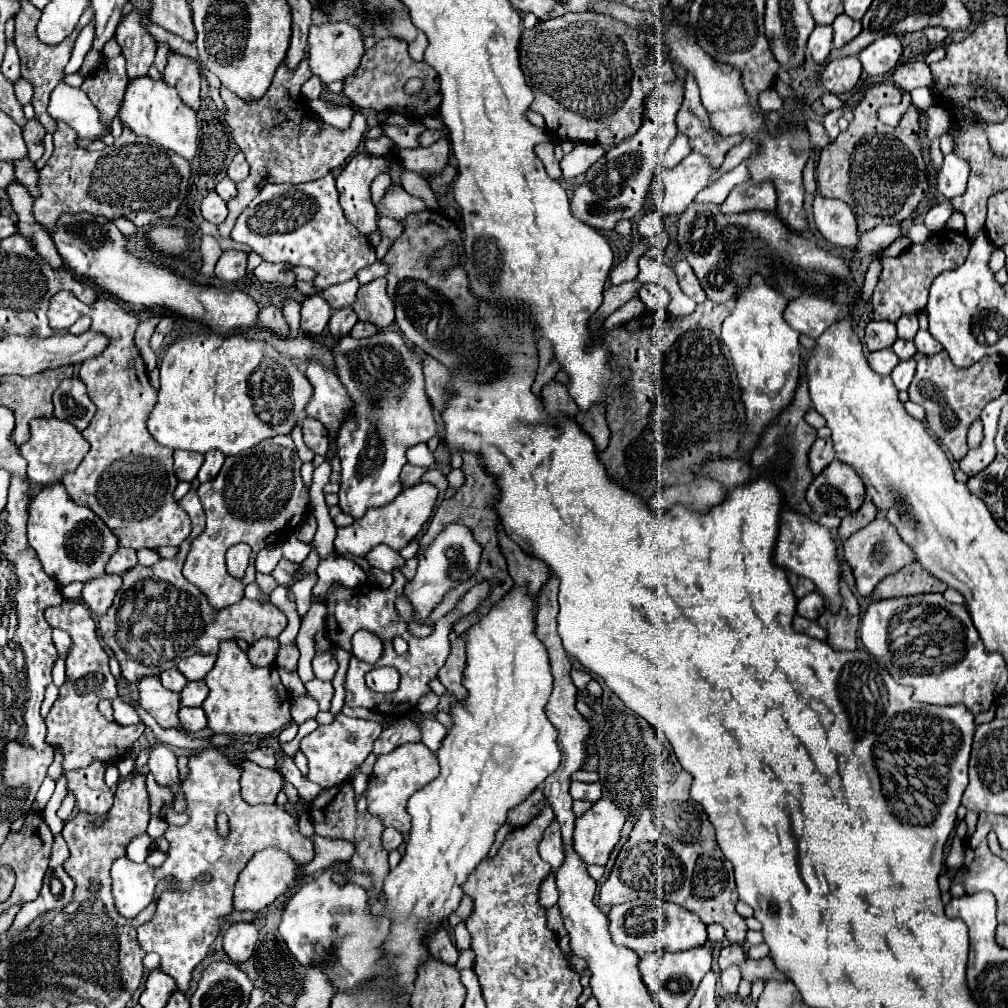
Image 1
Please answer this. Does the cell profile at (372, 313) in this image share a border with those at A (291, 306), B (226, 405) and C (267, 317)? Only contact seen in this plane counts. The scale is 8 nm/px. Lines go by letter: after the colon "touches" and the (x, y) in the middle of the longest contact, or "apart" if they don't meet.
A: apart
B: apart
C: apart

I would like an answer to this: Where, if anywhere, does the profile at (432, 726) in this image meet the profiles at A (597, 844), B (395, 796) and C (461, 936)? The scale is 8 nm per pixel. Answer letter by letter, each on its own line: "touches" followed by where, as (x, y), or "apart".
A: apart
B: touches (427, 746)
C: apart

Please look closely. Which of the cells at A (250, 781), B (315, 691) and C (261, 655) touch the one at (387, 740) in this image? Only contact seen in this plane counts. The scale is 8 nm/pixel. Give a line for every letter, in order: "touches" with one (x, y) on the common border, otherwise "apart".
A: apart
B: apart
C: apart

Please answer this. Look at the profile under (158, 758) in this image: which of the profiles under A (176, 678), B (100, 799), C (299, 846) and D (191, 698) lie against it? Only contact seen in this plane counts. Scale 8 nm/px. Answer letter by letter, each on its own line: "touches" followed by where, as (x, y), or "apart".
A: apart
B: apart
C: touches (184, 797)
D: apart

